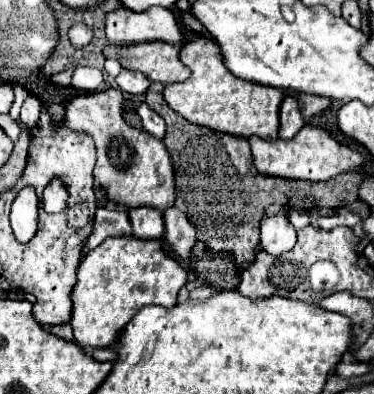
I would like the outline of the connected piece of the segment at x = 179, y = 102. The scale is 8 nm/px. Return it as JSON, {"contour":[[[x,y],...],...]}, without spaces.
{"contour":[[[198,37],[194,41],[188,41],[182,47],[180,61],[192,73],[184,83],[164,87],[166,103],[178,115],[182,115],[194,125],[202,125],[214,131],[222,131],[222,133],[230,133],[246,139],[252,135],[270,139],[270,141],[278,139],[278,109],[284,99],[284,91],[278,91],[276,87],[244,81],[232,75],[226,69],[222,61],[222,53],[218,49],[220,47],[208,37]]]}

